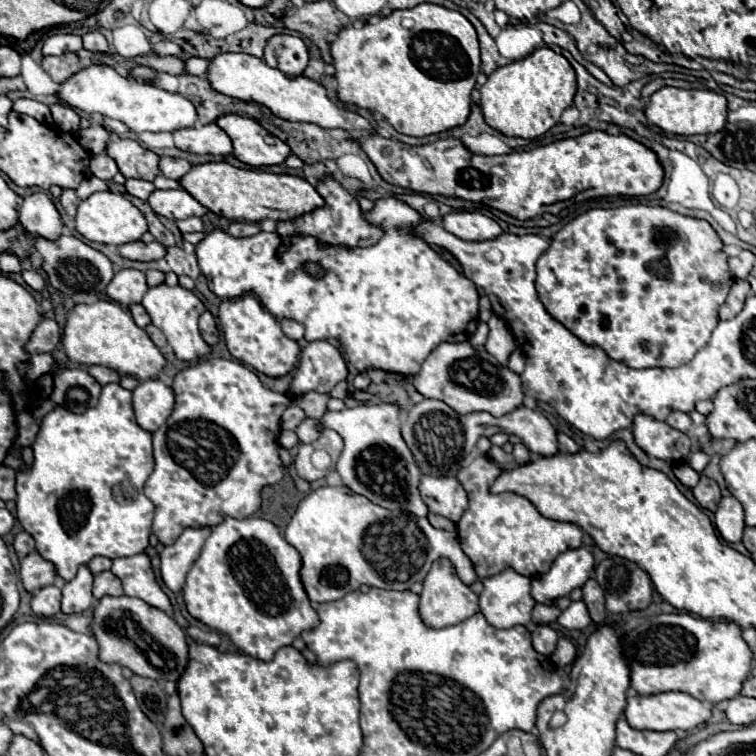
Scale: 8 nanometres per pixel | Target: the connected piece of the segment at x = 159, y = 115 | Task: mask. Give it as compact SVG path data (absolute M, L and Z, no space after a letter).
M91 65L87 69L81 69L73 77L69 77L65 83L61 83L59 97L71 107L81 109L89 115L101 113L101 115L119 119L135 133L175 131L183 127L193 127L197 123L195 107L183 95L169 93L165 89L155 87L153 83L141 83L137 79L123 77L109 65Z

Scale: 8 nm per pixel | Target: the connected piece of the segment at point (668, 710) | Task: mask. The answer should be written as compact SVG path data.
M657 693L657 695L633 695L629 697L629 713L625 711L625 719L629 717L629 725L633 729L651 729L651 731L675 731L675 729L695 729L701 723L707 723L711 717L711 709L707 703L695 699L689 693Z

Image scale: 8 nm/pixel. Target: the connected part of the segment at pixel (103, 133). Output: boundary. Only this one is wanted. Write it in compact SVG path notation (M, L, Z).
M91 125L89 129L77 131L77 141L83 145L83 149L87 149L89 155L103 153L109 139L111 139L111 133L107 129L103 129L103 125Z

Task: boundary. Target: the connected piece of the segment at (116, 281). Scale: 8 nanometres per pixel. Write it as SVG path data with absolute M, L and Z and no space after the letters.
M121 269L115 273L111 283L107 285L105 295L111 301L117 301L123 307L127 307L129 303L141 303L147 289L149 287L145 283L145 273L137 269Z

